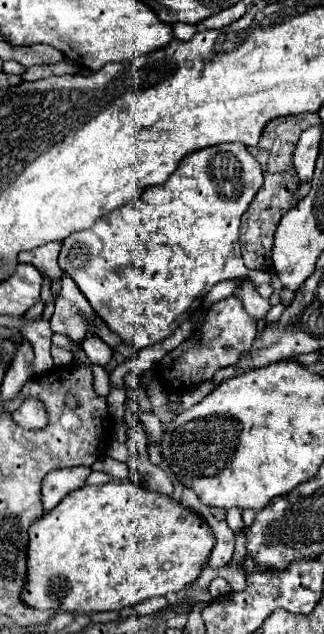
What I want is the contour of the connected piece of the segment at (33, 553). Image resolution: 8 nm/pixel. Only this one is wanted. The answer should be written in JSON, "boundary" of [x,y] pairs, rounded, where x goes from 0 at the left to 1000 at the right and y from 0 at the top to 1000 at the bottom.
{"boundary":[[[401,756],[340,759],[327,765],[259,765],[93,828],[86,916],[62,945],[86,957],[173,967],[370,964],[444,945],[586,926],[636,891],[654,863],[660,844],[648,831],[531,784],[451,774]]]}

